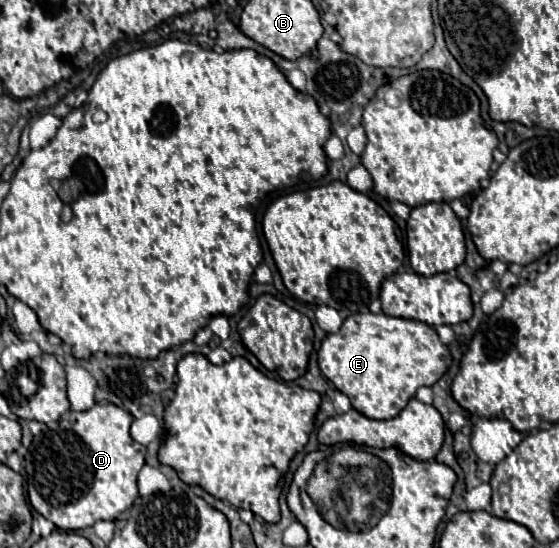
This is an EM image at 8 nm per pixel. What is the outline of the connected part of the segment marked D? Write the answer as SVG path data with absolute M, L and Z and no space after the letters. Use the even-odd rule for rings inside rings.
M95 404L89 410L69 410L55 424L47 426L33 442L25 456L27 494L31 506L51 520L61 530L81 530L93 526L97 520L115 520L121 512L131 508L137 492L137 474L145 464L145 446L129 436L133 416L115 404Z

